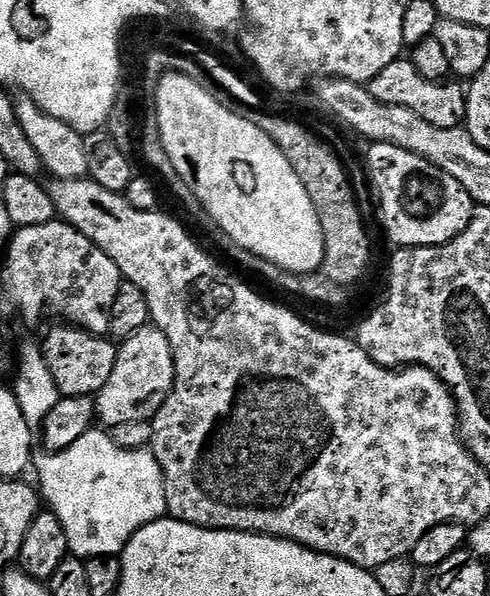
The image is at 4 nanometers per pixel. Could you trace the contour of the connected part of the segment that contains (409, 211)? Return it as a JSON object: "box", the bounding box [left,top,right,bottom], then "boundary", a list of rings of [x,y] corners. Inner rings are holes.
{"box":[367,142,474,248],"boundary":[[[374,142],[367,147],[368,174],[372,177],[372,186],[380,197],[380,218],[384,221],[384,230],[396,248],[427,248],[429,246],[445,246],[470,224],[474,203],[471,196],[442,168],[430,164],[422,156],[414,152],[406,152],[406,148],[398,148],[394,144]]]}

